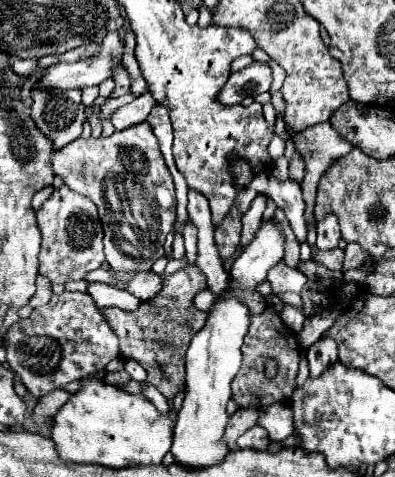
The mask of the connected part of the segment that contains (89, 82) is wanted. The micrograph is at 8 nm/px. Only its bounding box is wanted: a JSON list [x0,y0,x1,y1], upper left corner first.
[33,32,125,92]

